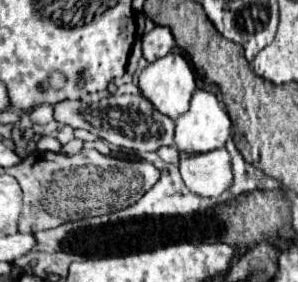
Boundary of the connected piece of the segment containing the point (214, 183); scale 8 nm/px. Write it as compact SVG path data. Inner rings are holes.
M225 147L219 151L209 151L207 155L195 155L195 159L181 155L179 169L185 185L199 197L215 199L233 183L231 155Z

